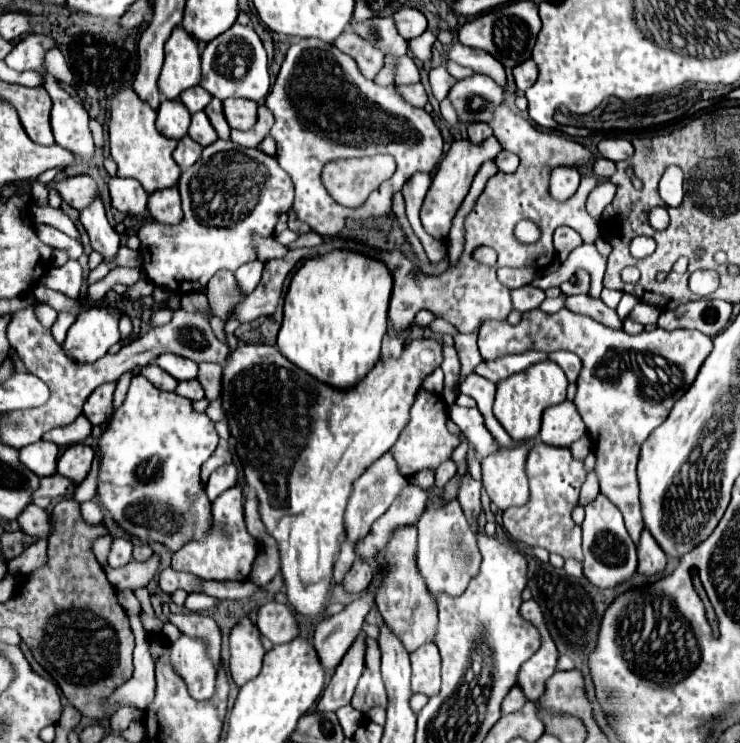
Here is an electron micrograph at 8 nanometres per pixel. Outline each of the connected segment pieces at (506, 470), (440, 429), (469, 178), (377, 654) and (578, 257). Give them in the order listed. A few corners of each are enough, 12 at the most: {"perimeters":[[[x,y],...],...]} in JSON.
{"perimeters":[[[535,438],[481,460],[483,486],[501,510],[529,498],[525,464]],[[419,390],[391,448],[411,478],[437,470],[461,444],[441,394]],[[453,142],[427,192],[421,222],[447,238],[477,168],[495,158],[481,146]],[[371,640],[365,672],[357,684],[351,706],[367,712],[385,706],[381,680],[381,650]],[[581,244],[555,272],[533,280],[543,290],[569,280],[579,268],[591,274],[595,296],[603,290],[605,258]]]}

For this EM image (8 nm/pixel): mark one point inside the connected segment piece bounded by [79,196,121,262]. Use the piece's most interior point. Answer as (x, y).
(104, 239)

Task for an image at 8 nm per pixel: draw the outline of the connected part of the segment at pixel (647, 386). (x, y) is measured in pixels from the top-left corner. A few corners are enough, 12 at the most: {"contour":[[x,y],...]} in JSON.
{"contour":[[567,310],[485,322],[483,360],[581,358],[575,406],[601,492],[643,530],[641,444],[689,390],[711,338],[607,328]]}

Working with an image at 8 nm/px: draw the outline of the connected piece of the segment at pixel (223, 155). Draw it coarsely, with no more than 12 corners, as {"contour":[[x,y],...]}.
{"contour":[[217,140],[177,182],[183,220],[137,232],[143,272],[175,294],[257,260],[293,204],[273,156]]}

